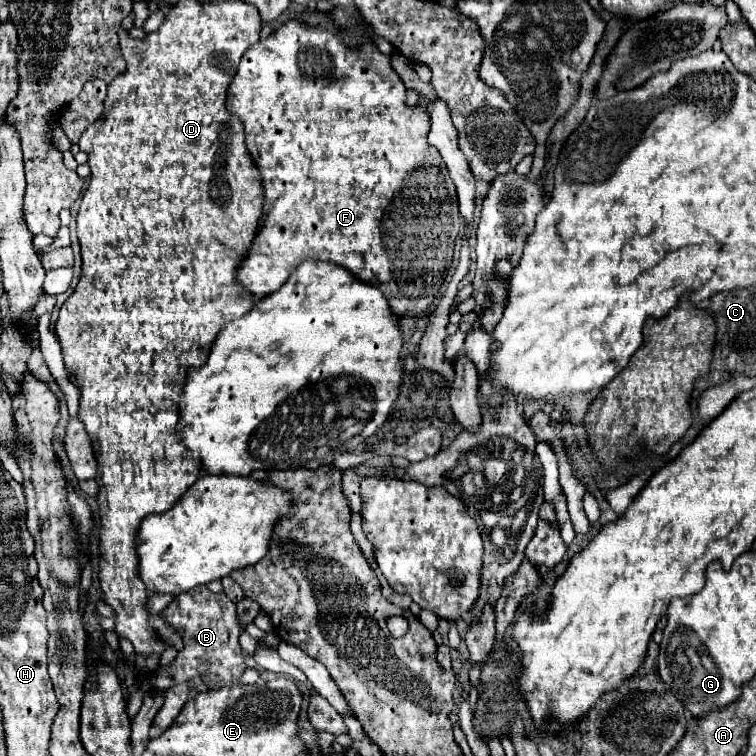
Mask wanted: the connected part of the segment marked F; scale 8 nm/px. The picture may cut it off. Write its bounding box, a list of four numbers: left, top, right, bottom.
[227,20,461,318]

